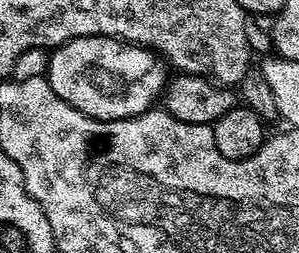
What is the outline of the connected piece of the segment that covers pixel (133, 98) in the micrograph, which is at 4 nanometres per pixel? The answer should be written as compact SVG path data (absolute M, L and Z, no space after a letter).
M82 36L60 44L50 53L45 79L59 97L79 112L98 120L124 120L130 116L140 116L154 105L151 104L154 100L156 102L162 97L169 80L169 65L159 53L129 44L116 36Z

